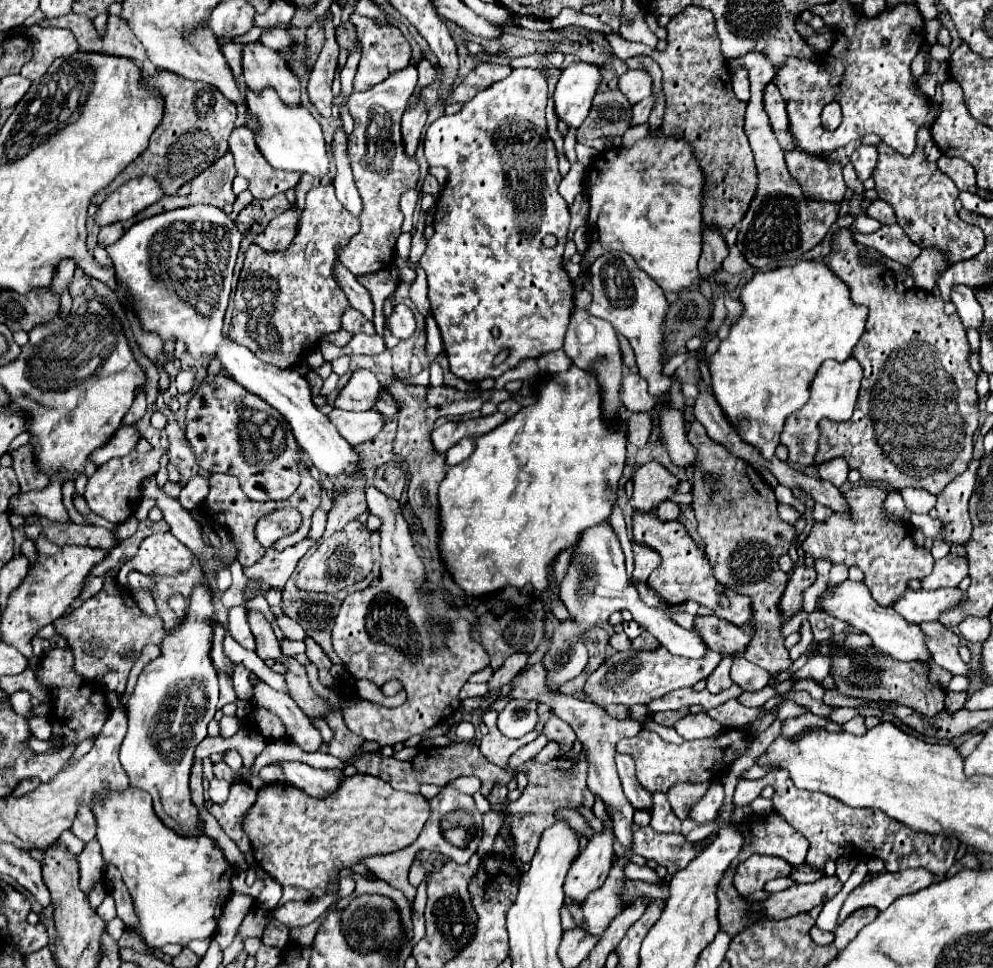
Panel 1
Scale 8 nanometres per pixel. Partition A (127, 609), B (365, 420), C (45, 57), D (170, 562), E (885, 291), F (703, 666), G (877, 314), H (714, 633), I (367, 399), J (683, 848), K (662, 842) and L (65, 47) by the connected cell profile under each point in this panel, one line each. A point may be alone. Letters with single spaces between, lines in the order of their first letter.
A
B
C L
D
E G
F
H
I
J K

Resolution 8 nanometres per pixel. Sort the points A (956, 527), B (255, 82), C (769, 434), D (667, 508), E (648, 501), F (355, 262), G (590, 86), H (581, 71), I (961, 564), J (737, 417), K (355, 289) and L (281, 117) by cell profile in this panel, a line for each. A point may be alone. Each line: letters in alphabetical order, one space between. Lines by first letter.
A
B
C J
D
E
F
G H
I
K
L

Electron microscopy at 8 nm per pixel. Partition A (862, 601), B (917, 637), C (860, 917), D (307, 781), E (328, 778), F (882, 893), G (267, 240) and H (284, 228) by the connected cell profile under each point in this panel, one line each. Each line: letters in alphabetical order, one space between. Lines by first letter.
A B
C
D E
F
G H

